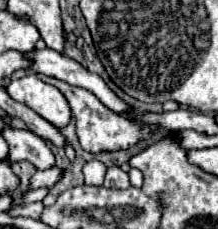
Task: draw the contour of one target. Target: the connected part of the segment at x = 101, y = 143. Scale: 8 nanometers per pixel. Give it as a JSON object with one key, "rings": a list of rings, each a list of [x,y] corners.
{"rings":[[[37,74],[43,82],[53,84],[55,88],[61,90],[61,94],[67,98],[73,116],[75,116],[75,126],[77,126],[77,138],[81,142],[81,148],[91,152],[91,154],[99,154],[99,152],[115,152],[115,150],[125,150],[135,146],[139,140],[147,140],[155,130],[151,130],[149,126],[139,126],[119,114],[115,114],[113,110],[109,110],[105,104],[99,102],[97,96],[89,94],[89,90],[81,90],[77,86],[71,86],[63,80],[57,80],[53,76],[45,76],[45,74]]]}

